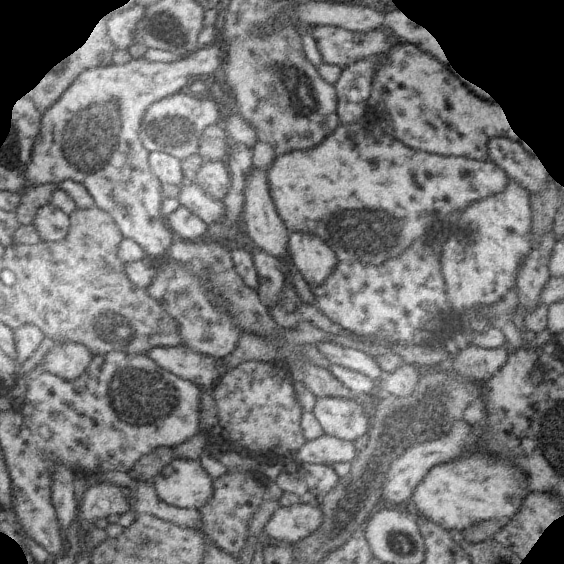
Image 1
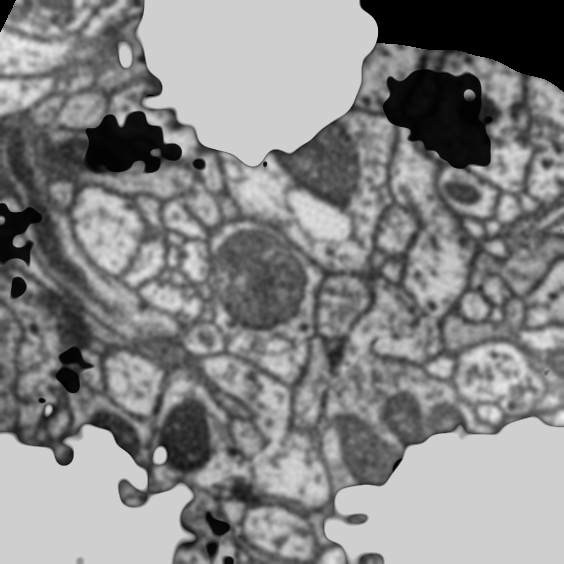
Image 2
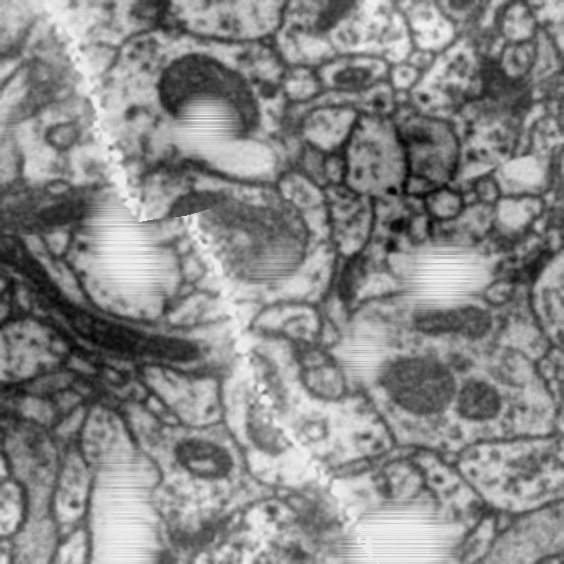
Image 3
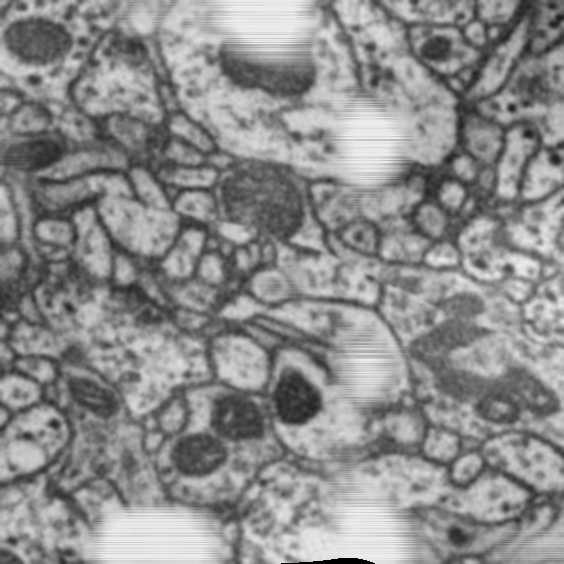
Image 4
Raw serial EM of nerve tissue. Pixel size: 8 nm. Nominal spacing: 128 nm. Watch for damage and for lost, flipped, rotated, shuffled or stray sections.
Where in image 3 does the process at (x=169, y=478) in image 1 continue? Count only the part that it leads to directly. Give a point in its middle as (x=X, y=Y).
(x=195, y=398)

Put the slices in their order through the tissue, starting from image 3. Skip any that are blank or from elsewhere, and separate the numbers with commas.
3, 2, 4, 1

